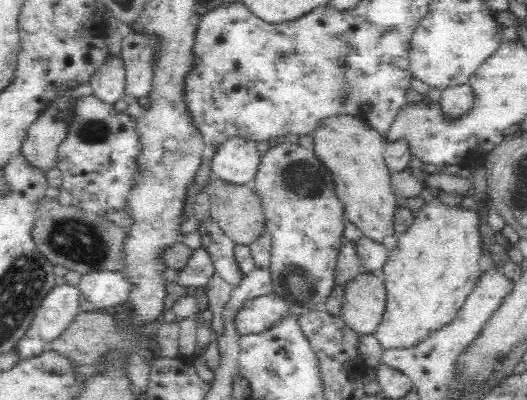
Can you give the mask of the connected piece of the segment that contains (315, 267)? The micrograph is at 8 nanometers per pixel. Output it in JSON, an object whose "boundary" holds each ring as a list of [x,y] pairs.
{"boundary":[[[280,140],[280,143],[275,147],[271,147],[261,155],[260,165],[258,167],[257,174],[251,182],[252,188],[258,194],[263,205],[263,212],[265,217],[265,229],[271,234],[272,247],[271,247],[271,262],[269,265],[272,283],[273,283],[273,294],[282,297],[291,306],[299,308],[301,310],[316,310],[322,308],[322,305],[326,303],[328,297],[332,295],[333,288],[336,285],[336,266],[337,259],[339,256],[339,249],[343,245],[342,243],[342,233],[345,225],[345,216],[343,213],[342,202],[340,198],[336,195],[334,183],[332,181],[333,177],[330,174],[330,170],[324,167],[324,163],[316,159],[316,154],[314,154],[312,148],[304,148],[300,144],[292,144],[291,142],[286,142]]]}

